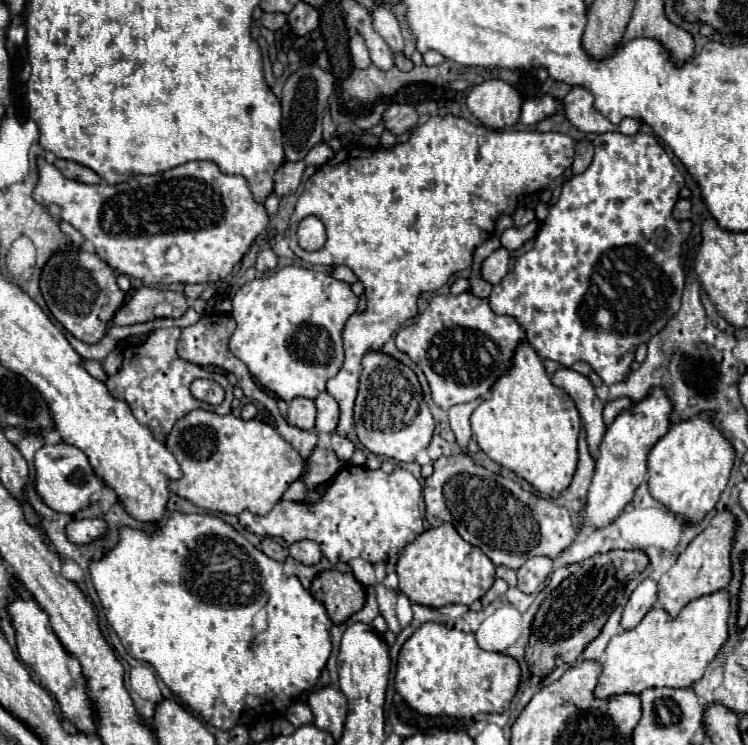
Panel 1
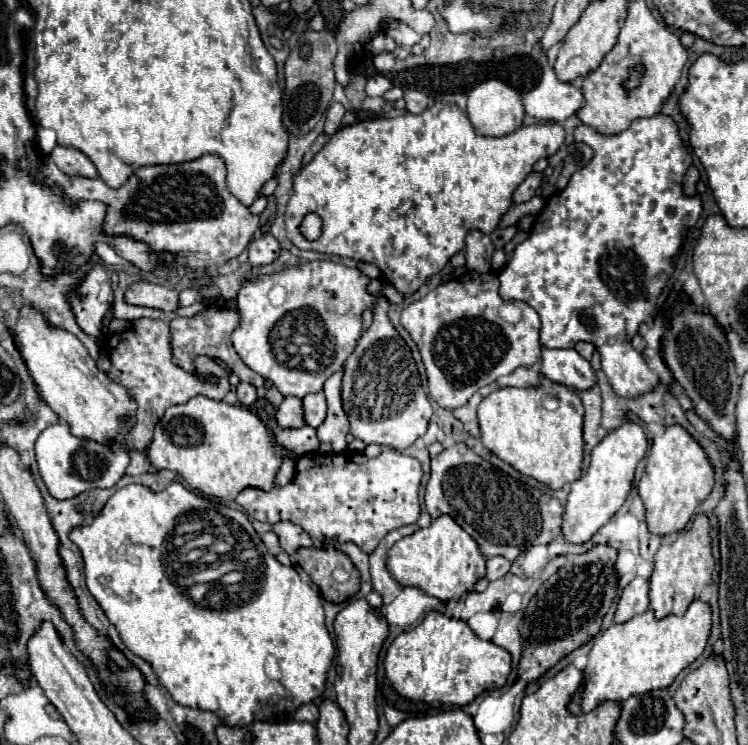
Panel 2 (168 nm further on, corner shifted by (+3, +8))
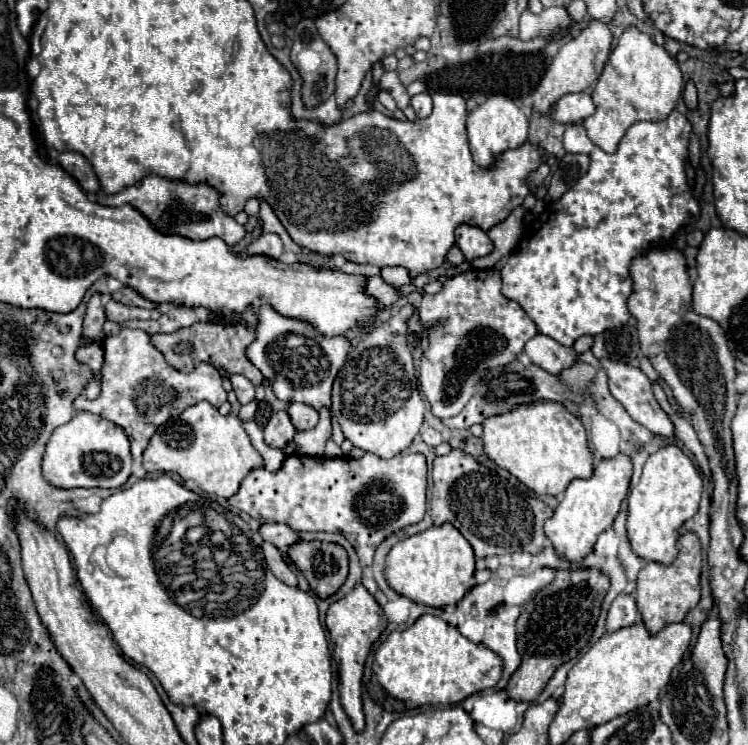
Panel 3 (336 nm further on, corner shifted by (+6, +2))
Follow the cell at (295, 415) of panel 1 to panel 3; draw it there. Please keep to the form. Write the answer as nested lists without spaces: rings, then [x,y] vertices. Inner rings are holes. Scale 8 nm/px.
[[[277,412],[269,418],[267,426],[265,426],[265,442],[271,446],[271,448],[285,448],[293,436],[295,436],[295,428],[289,420],[289,414],[287,412]]]

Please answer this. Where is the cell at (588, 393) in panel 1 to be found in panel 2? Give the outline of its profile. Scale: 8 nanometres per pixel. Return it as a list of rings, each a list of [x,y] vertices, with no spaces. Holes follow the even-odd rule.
[[[542,348],[542,374],[552,382],[570,386],[574,390],[590,390],[596,384],[596,374],[590,362],[576,350]]]

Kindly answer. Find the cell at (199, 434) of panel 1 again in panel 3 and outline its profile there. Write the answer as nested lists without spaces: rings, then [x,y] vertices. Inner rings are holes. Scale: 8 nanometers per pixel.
[[[209,402],[187,408],[179,418],[163,424],[143,452],[143,468],[147,472],[175,472],[183,480],[195,480],[205,492],[223,498],[233,496],[241,480],[261,464],[263,458],[251,446],[239,416],[221,416]]]

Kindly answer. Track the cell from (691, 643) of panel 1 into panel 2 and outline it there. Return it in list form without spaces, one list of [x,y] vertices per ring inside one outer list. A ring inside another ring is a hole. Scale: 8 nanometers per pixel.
[[[694,600],[680,618],[672,614],[656,620],[654,612],[646,610],[644,614],[638,614],[624,624],[612,624],[610,628],[600,632],[588,654],[588,666],[584,668],[582,700],[578,710],[570,712],[588,712],[596,708],[602,700],[622,704],[634,694],[668,688],[686,666],[702,656],[710,638],[710,630],[712,610],[710,604],[702,600]]]

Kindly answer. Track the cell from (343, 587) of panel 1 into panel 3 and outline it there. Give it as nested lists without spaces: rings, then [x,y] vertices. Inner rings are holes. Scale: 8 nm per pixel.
[[[299,540],[287,554],[319,598],[333,596],[347,578],[347,552],[339,544]]]

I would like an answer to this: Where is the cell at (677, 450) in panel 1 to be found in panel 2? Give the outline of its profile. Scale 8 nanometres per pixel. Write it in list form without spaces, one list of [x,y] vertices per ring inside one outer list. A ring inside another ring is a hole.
[[[672,424],[666,432],[652,440],[646,456],[646,468],[638,484],[638,494],[646,506],[648,530],[654,534],[672,534],[684,530],[696,506],[704,502],[714,488],[714,466],[702,446],[690,436],[690,432]]]

